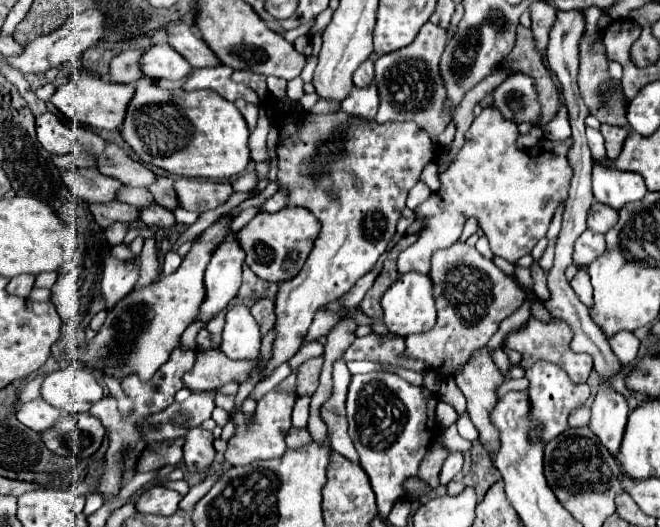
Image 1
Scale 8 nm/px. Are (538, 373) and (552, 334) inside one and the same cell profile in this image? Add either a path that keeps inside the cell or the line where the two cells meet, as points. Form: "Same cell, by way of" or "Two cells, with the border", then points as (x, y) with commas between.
Two cells, with the border (526, 371), (538, 361), (547, 361), (565, 370), (573, 384), (585, 383)

